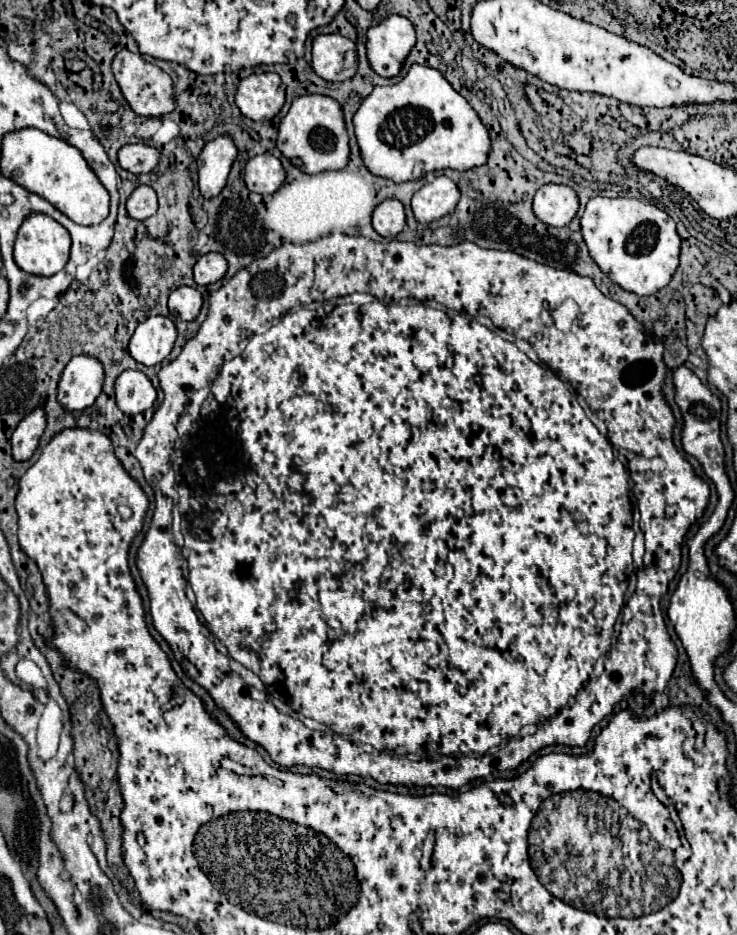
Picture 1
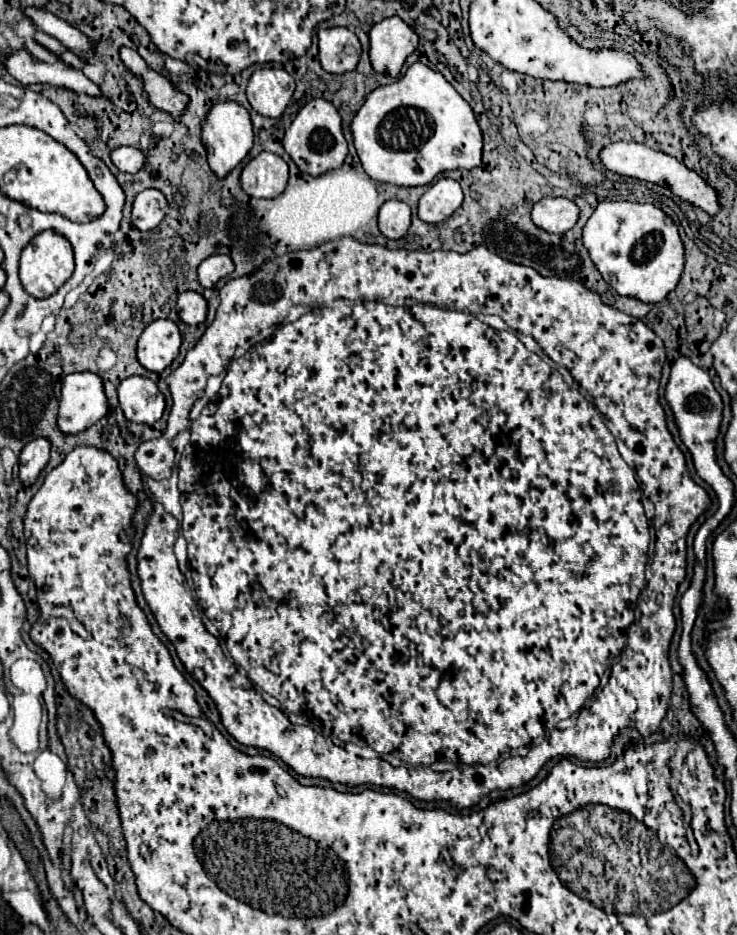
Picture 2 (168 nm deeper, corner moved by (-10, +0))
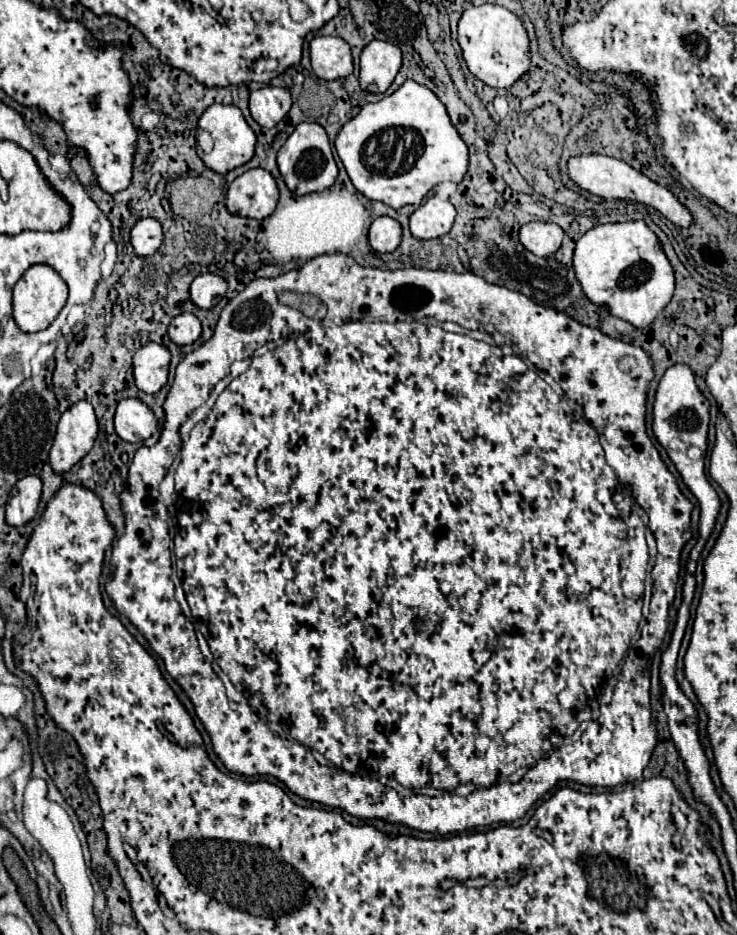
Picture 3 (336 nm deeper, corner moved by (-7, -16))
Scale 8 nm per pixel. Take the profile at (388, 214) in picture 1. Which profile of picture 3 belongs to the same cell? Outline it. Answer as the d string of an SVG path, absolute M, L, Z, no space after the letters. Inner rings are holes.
M389 216L377 218L369 228L369 242L377 252L393 252L401 244L401 224Z

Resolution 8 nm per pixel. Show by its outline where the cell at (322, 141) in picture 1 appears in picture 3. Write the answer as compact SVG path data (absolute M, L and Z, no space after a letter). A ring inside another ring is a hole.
M303 122L295 128L295 132L287 138L287 142L277 152L277 166L287 188L297 196L305 196L305 194L321 192L329 188L337 180L337 174L339 174L339 168L331 152L329 136L325 128L317 122Z

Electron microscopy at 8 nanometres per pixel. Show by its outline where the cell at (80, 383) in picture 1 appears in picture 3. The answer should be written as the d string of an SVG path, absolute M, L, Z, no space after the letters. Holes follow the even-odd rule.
M79 400L71 404L57 424L57 434L49 454L53 470L63 474L77 464L93 448L97 432L99 424L91 402Z

